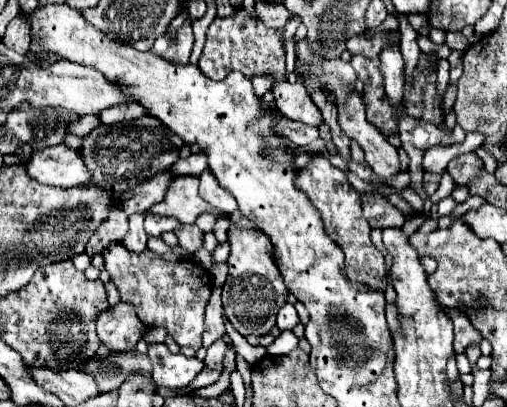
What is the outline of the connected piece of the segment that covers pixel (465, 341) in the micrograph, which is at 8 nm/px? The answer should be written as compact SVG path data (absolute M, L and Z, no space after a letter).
M443 307L443 309L455 325L455 353L465 353L467 345L481 341L481 333L471 325L465 313L461 313L459 309L449 309L449 307Z

